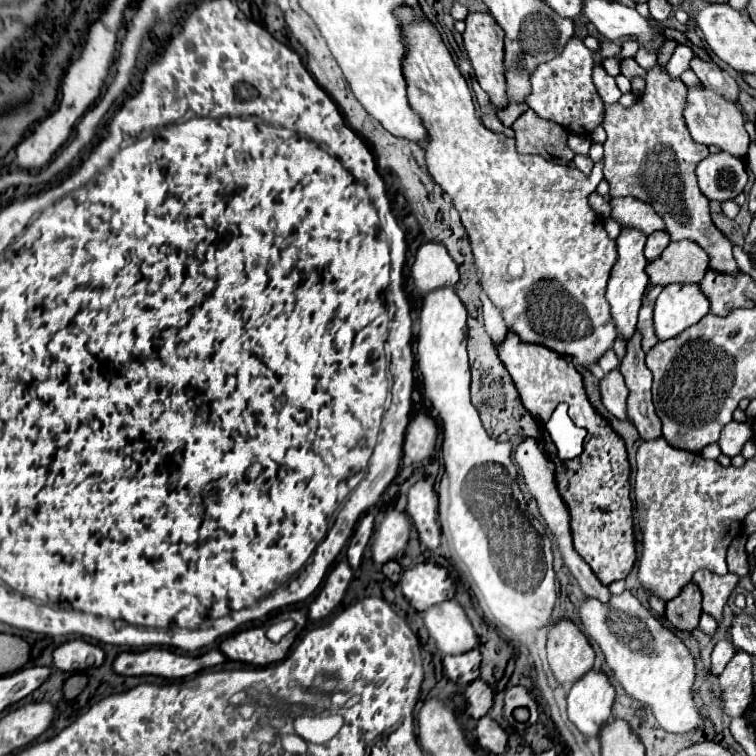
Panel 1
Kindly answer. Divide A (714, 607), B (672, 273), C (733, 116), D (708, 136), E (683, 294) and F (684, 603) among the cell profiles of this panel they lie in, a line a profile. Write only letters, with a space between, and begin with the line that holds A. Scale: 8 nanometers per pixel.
A
B
C D
E
F

